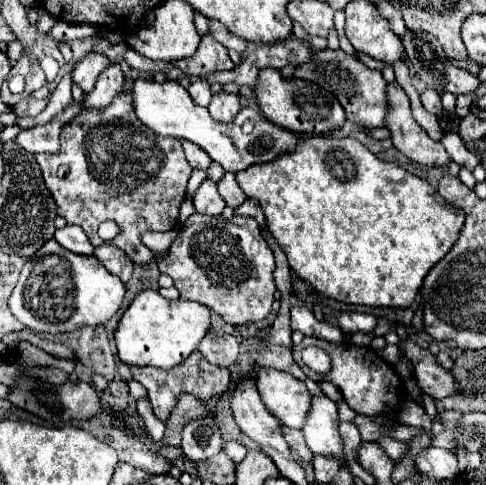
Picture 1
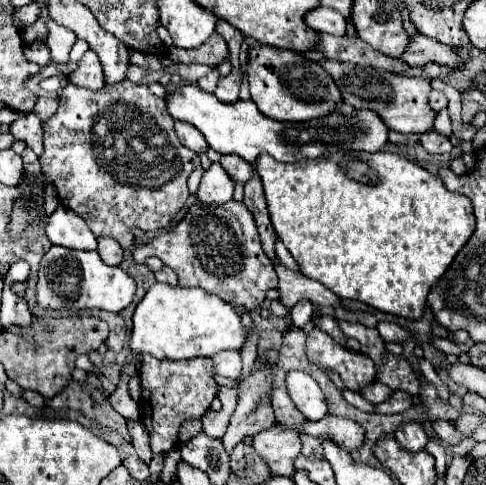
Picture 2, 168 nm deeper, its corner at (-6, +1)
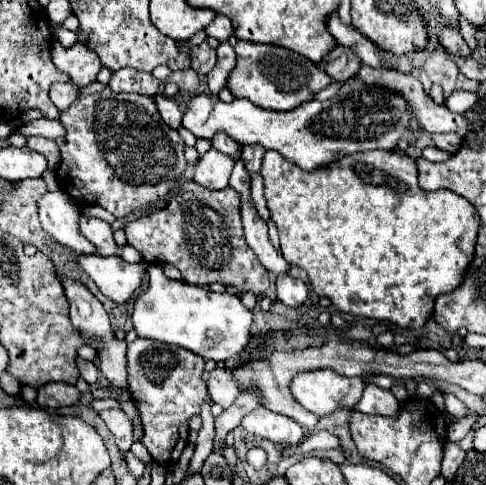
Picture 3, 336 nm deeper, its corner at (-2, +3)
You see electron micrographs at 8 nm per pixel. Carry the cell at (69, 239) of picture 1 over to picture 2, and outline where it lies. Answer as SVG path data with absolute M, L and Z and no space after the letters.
M58 206L58 210L48 218L46 236L52 244L74 248L74 250L96 250L96 238L86 226L86 222L72 214L66 206Z

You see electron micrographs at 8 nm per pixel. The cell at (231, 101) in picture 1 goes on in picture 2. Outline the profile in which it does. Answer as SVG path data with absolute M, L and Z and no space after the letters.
M230 72L226 78L220 78L214 96L220 102L226 102L226 104L238 102L238 98L240 98L238 96L240 94L240 80L242 80L242 72Z

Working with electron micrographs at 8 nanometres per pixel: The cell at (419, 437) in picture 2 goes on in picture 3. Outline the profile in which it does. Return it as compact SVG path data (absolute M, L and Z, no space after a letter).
M372 382L364 384L364 394L356 404L358 412L364 414L380 414L380 416L396 416L398 414L398 400L390 390L384 390Z

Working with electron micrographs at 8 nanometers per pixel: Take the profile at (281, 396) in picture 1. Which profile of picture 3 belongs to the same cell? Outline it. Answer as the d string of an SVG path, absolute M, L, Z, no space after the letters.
M314 370L298 374L290 388L306 410L322 418L338 408L354 408L362 396L364 380L340 376L334 370Z

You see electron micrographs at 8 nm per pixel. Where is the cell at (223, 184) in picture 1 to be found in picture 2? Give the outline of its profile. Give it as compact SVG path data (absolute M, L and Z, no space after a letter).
M234 154L232 156L222 156L220 164L236 184L246 184L254 174L252 166L248 166L248 162L244 162L242 158L234 158Z

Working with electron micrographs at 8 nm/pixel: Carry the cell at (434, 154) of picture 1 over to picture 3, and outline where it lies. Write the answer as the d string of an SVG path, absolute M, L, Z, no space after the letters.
M432 134L432 140L434 140L436 148L450 152L450 154L454 154L462 144L462 138L456 134Z

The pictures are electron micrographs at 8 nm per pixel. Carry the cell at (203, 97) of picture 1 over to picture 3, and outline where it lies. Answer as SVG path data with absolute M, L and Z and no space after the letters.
M202 42L200 46L194 46L192 48L192 68L198 72L198 74L208 74L214 64L216 64L216 50L212 50L208 46L208 42Z

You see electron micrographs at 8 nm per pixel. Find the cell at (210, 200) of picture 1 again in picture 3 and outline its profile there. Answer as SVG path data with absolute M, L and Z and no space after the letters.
M210 148L196 164L194 180L210 190L222 190L228 186L230 172L234 168L234 158Z

